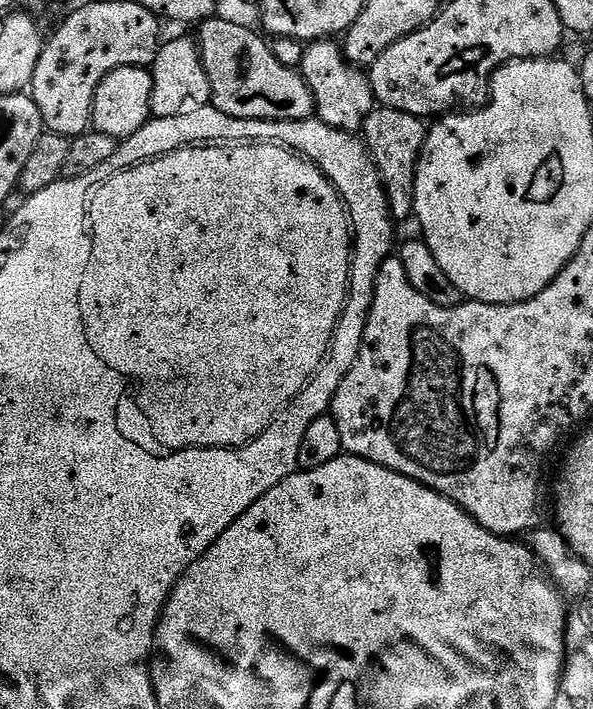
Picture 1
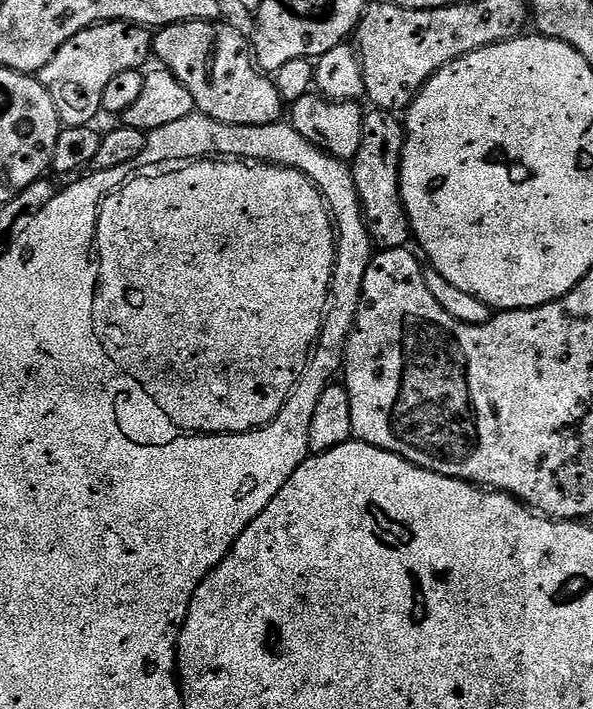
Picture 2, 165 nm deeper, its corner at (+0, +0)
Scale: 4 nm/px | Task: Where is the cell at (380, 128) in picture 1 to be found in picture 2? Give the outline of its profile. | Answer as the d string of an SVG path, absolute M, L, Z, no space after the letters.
M372 110L364 117L362 146L351 161L352 177L360 195L364 224L373 245L385 248L402 248L413 239L412 224L400 197L400 156L404 153L404 126L396 112Z

